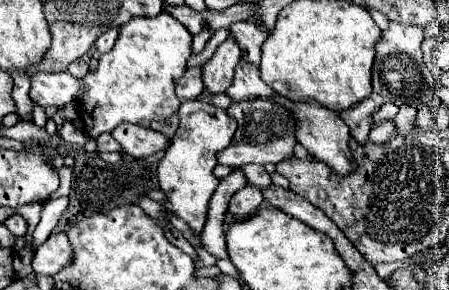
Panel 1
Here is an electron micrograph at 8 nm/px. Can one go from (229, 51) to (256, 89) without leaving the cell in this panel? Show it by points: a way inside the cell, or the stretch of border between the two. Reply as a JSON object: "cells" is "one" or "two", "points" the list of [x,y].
{"cells":"two","points":[[225,93],[227,91],[227,88],[231,87],[234,78],[235,68],[242,59]]}

